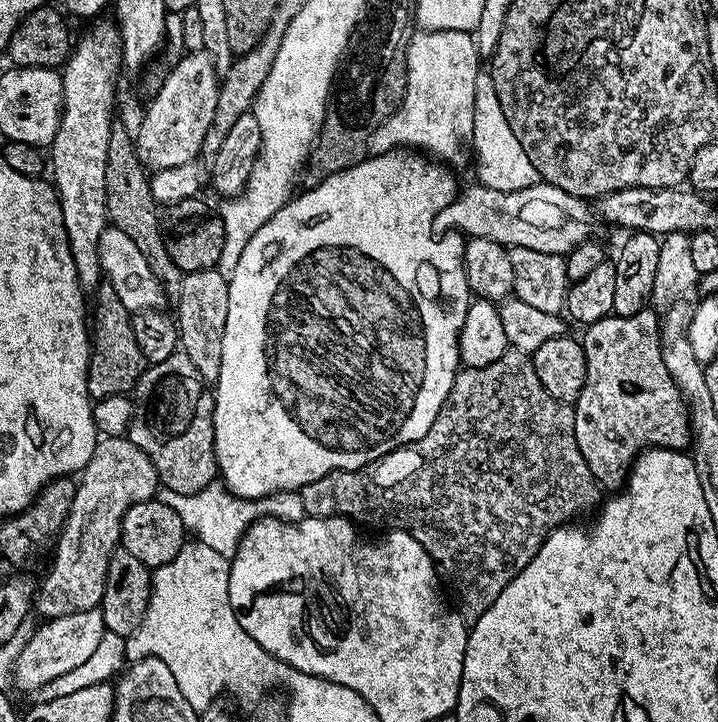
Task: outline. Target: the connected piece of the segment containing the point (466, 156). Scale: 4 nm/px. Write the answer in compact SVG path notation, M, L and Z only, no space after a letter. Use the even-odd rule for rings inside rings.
M423 30L413 33L407 50L407 89L403 102L394 114L378 126L371 136L369 151L373 155L411 148L427 152L431 157L445 162L454 170L471 163L473 155L474 128L474 96L476 78L482 70L482 61L477 54L475 37L464 31L432 31Z

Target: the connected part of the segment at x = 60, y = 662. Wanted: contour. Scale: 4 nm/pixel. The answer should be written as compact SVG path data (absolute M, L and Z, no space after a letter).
M99 607L74 614L62 615L61 618L47 620L30 640L17 651L14 667L14 684L24 692L35 693L54 678L68 674L94 654L95 648L102 642L107 632Z

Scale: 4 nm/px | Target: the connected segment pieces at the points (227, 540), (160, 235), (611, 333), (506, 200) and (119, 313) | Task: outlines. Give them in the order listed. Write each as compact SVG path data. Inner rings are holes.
M214 482L198 494L174 494L174 490L161 487L158 498L170 510L178 513L178 518L182 518L185 529L192 532L199 543L210 546L210 550L218 550L218 554L231 558L236 553L236 548L240 545L240 539L247 532L251 524L256 523L261 518L271 518L274 520L286 520L295 522L305 519L306 513L299 495L296 492L275 492L273 496L264 496L260 500L244 500L241 496L234 496L223 483Z
M120 126L113 127L110 134L110 146L106 150L106 210L111 227L122 230L138 246L142 258L150 262L150 270L154 270L154 278L164 287L169 297L176 298L180 294L182 273L168 257L166 232L160 229L158 205L152 197L152 186L149 173L136 153L136 142L131 131Z
M651 307L644 308L633 316L618 316L615 314L603 316L598 322L587 325L583 332L582 343L586 354L586 382L582 386L582 394L578 394L574 405L574 438L578 438L578 450L582 450L582 458L586 462L586 466L590 466L590 474L601 489L620 490L623 489L628 474L632 471L633 463L642 450L649 448L687 449L692 438L692 422L688 414L687 403L680 394L680 387L674 382L670 370L666 370L666 362L662 358L662 350L660 349L660 320Z
M476 182L473 183L473 188L468 188L461 191L454 199L450 202L450 206L446 206L436 216L435 227L440 230L451 230L453 232L459 232L465 237L471 238L477 236L478 238L490 238L494 242L503 244L508 248L525 248L526 250L542 250L542 254L554 254L555 256L567 257L568 253L573 252L578 245L586 242L587 240L593 239L594 232L592 232L592 212L588 209L589 201L579 196L571 196L566 194L566 190L558 190L558 186L550 186L543 182L539 182L534 185L526 186L522 190L510 190L509 193L504 193L502 190L494 190L484 187L483 184Z
M106 282L95 289L96 305L90 308L90 355L88 357L88 394L93 401L110 395L125 395L135 389L140 381L138 370L145 370L146 361L138 338L134 338L132 313L122 306L114 286Z

